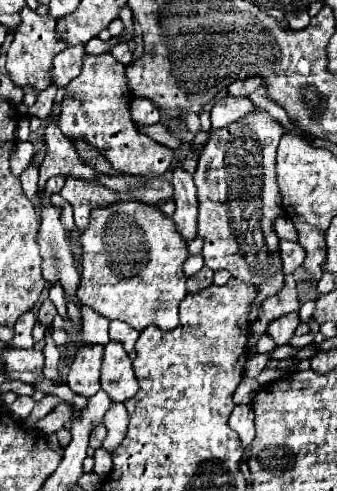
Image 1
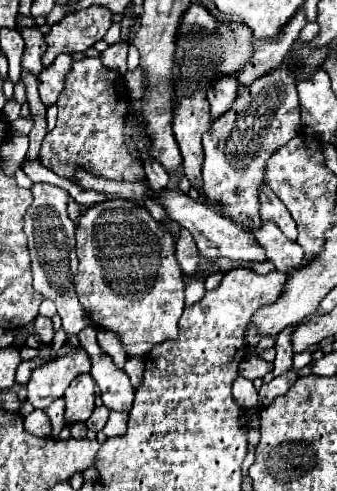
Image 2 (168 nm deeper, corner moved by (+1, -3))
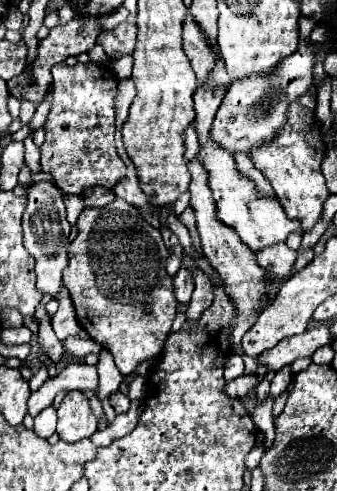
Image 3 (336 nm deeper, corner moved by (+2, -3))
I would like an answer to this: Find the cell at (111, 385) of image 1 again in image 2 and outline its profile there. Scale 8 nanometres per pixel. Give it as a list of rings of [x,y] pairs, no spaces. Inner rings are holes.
[[[87,326],[77,334],[79,344],[91,358],[91,376],[101,390],[101,400],[109,410],[129,412],[133,406],[133,386],[125,370],[117,368],[109,354],[101,350],[93,336],[93,328]]]

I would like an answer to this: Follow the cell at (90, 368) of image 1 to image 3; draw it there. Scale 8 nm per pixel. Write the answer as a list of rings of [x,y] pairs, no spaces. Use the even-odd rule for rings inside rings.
[[[80,390],[66,394],[58,408],[58,430],[56,434],[64,442],[78,442],[90,438],[98,430],[98,420],[90,412],[88,398]]]

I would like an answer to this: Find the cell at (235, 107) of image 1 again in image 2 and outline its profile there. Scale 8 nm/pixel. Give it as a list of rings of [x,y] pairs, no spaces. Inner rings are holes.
[[[225,76],[213,84],[213,88],[207,92],[207,100],[211,104],[211,116],[219,118],[223,112],[231,110],[231,104],[237,98],[237,80],[235,76]]]

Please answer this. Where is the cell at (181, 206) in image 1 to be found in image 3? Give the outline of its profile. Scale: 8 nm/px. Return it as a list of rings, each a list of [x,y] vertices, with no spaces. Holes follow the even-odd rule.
[[[184,266],[178,270],[176,278],[174,278],[174,296],[178,300],[178,304],[186,306],[190,302],[190,296],[192,296],[192,290],[194,290],[194,282],[192,282],[192,274],[190,270],[186,270]]]

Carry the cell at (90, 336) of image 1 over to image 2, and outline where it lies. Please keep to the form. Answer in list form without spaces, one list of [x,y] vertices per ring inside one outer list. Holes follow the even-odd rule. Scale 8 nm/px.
[[[73,348],[63,358],[49,360],[31,370],[29,380],[29,402],[35,408],[45,408],[53,400],[61,398],[65,388],[71,384],[79,372],[89,372],[91,362],[83,348]]]

